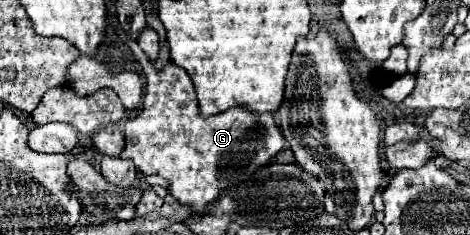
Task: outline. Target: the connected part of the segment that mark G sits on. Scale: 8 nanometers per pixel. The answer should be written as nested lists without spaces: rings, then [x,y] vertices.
[[[109,17],[119,37],[131,50],[147,78],[143,110],[125,122],[125,150],[121,158],[131,158],[141,174],[157,174],[169,182],[167,192],[181,204],[187,204],[193,214],[205,214],[205,208],[219,194],[237,182],[241,176],[265,166],[283,150],[283,136],[273,116],[259,114],[257,118],[243,108],[231,108],[211,118],[201,118],[197,96],[187,72],[175,64],[155,70],[137,42],[131,41],[118,19]]]

